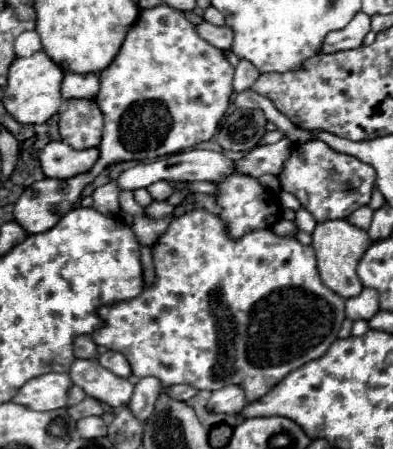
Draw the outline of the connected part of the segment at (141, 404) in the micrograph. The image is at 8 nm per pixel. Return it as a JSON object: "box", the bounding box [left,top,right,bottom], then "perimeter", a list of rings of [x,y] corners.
{"box":[127,377,161,423],"perimeter":[[[143,377],[135,385],[135,393],[127,407],[141,423],[145,423],[149,419],[149,415],[153,413],[153,403],[155,403],[159,391],[161,391],[161,381],[157,377]]]}

